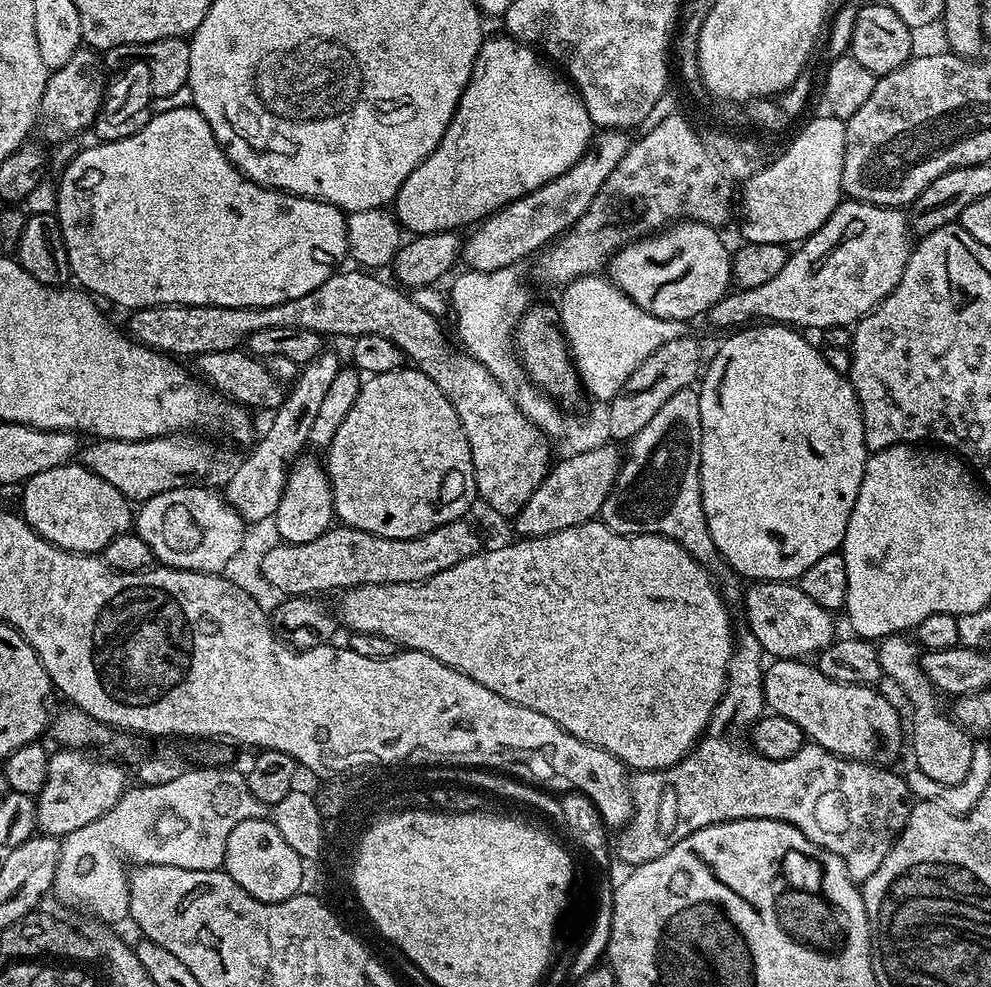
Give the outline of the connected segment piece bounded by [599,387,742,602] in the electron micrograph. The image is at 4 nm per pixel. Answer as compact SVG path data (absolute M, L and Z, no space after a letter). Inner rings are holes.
M695 387L683 388L678 390L678 394L674 394L670 398L666 398L666 402L662 405L662 410L658 410L658 414L654 414L654 418L650 418L650 422L646 422L646 426L642 426L642 430L638 430L636 436L631 437L630 443L632 444L626 448L626 459L620 465L620 473L614 482L614 486L610 490L610 494L606 498L606 502L600 508L599 519L604 523L607 528L614 530L623 536L641 536L642 534L654 534L655 536L665 536L674 542L678 542L684 549L686 549L691 556L700 564L703 564L709 572L718 573L718 584L722 589L722 595L725 601L733 602L732 600L739 601L742 596L742 580L741 577L735 575L731 568L722 567L720 552L714 546L714 538L710 538L710 530L706 522L706 514L702 510L702 494L700 493L700 439L702 438L702 414L700 413L700 393Z

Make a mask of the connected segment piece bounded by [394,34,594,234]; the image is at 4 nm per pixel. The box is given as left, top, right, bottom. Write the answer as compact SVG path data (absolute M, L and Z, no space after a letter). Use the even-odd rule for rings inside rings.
M507 34L499 35L489 35L478 50L478 58L474 62L472 77L470 82L466 82L466 90L454 110L454 118L450 122L442 142L438 142L436 149L412 171L410 178L406 178L406 182L402 182L402 186L398 190L394 201L394 215L399 220L401 229L408 231L409 228L409 233L450 232L460 230L463 224L475 225L486 217L494 215L498 209L505 208L510 202L546 186L546 182L554 182L554 178L558 178L558 174L566 174L570 170L570 166L574 166L574 162L578 162L578 158L582 158L582 154L586 154L586 150L592 145L594 125L584 105L584 99L580 97L572 81L561 75L535 47L523 44L521 40L515 40L513 36Z

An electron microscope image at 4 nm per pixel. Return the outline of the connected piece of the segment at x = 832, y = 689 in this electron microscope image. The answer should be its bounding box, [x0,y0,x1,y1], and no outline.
[764,659,906,766]

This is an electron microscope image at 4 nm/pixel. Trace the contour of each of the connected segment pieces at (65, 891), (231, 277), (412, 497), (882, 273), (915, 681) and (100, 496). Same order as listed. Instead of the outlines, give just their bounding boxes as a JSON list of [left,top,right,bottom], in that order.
[[54,766,266,926],[54,106,348,310],[326,366,478,540],[706,199,910,330],[877,634,975,788],[22,462,134,553]]

